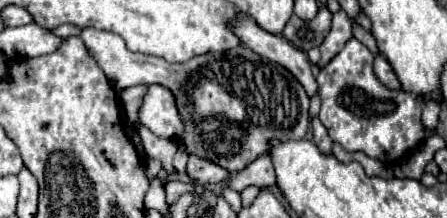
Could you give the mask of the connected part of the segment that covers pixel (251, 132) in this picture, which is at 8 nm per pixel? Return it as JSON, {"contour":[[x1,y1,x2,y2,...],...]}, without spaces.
{"contour":[[90,27,80,37,116,91,152,83,172,91,184,125,178,147,188,155,212,161,232,173,264,155,270,139,288,141,306,137,310,99,304,87,288,69,260,57,246,45,224,53,198,55,186,63,168,63,162,57,128,51,124,39,116,33]]}

